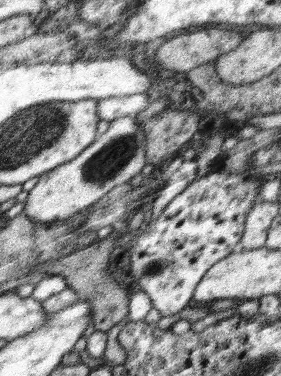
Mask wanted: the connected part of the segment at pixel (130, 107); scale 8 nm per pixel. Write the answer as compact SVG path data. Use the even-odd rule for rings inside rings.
M146 93L98 100L98 110L96 114L100 119L100 133L104 134L108 123L125 116L136 117L138 113L145 111L149 105L150 101ZM102 121L104 121L106 125L102 125Z

